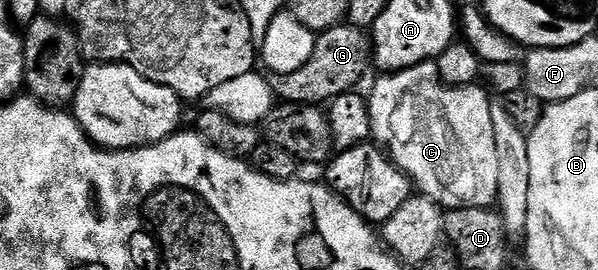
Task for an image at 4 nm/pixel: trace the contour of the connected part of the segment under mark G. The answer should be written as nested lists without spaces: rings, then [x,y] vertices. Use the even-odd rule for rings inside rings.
[[[347,22],[335,24],[317,35],[316,49],[306,66],[298,66],[298,70],[290,74],[271,77],[272,91],[285,104],[327,105],[343,92],[353,91],[357,87],[356,83],[363,78],[368,64],[370,68],[373,56],[372,41],[365,29]]]

